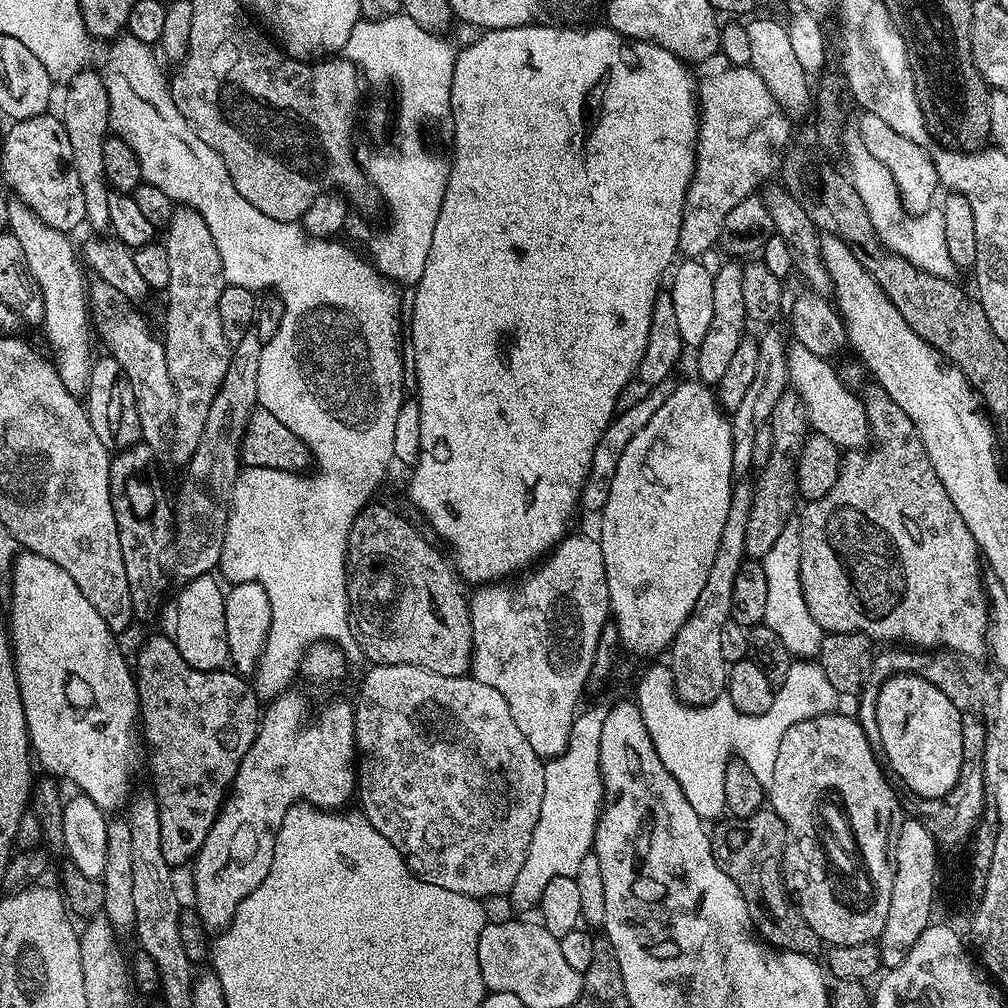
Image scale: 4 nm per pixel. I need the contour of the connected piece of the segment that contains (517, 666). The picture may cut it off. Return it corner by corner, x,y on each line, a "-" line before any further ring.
472,642
471,675
486,686
494,686
510,706
518,730
526,734
534,754
547,762
554,756
560,756
570,742
572,724
566,724
566,710
550,710
550,694
536,692
536,674
522,674
522,660
502,660
496,658
496,648
482,648
478,642

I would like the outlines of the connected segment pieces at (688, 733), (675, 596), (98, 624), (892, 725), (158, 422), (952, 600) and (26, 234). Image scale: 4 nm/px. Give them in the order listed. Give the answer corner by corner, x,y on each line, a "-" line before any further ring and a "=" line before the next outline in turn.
792,662
788,677
778,688
778,698
773,699
770,710
766,710
766,714
761,716
742,714
733,706
726,694
722,694
710,704
693,706
684,703
677,696
676,688
672,684
671,667
664,665
663,668
660,664
654,665
641,678
634,697
634,703
640,709
640,717
644,720
661,762
666,766
668,773
682,786
690,806
700,808
700,812
704,812
704,820
711,820
715,812
720,812
720,772
724,772
724,752
728,752
728,747
740,748
740,752
748,756
748,764
756,768
756,778
760,784
767,786
774,778
772,760
776,756
776,743
786,734
786,730
790,730
792,724
797,724
799,720
804,720
808,716
835,709
836,703
841,703
841,700
840,692
830,684
830,678
826,678
826,674
816,662
=
691,378
671,389
669,397
646,426
622,450
609,484
609,497
599,513
598,539
608,579
608,606
620,636
619,647
636,656
667,653
682,622
694,610
706,574
722,542
722,526
730,514
732,475
732,422
716,403
716,393
=
27,550
21,551
21,556
17,558
16,564
11,565
10,577
12,576
12,616
10,615
10,639
12,641
12,654
16,661
16,677
20,687
20,697
22,706
26,714
26,726
28,727
28,738
31,751
35,759
47,767
45,768
51,775
57,778
65,776
68,780
73,780
77,784
79,791
90,797
99,808
111,810
116,808
128,796
128,755
132,752
132,726
136,726
140,716
139,690
136,686
133,665
126,657
120,653
120,648
116,645
113,629
90,606
90,601
82,590
78,590
78,585
58,562
50,562
50,558
42,558
38,554
=
897,674
890,677
878,690
876,717
878,730
882,733
883,759
886,764
888,760
890,772
892,767
891,775
896,775
913,792
913,797
938,800
960,784
960,771
964,761
962,712
930,681
917,675
=
97,279
95,285
90,288
90,304
94,309
94,316
100,321
95,321
94,328
100,331
102,339
108,343
107,351
116,359
118,366
126,370
126,378
134,386
134,398
138,406
138,422
140,423
140,435
143,443
149,446
165,443
166,433
172,423
175,410
176,391
170,382
170,374
166,366
166,354
163,343
156,340
148,333
148,328
132,312
119,308
122,297
113,286
=
872,386
872,389
868,392
868,397
863,397
863,404
865,408
866,418
868,419
868,427
870,429
871,439
876,440
876,449
873,452
869,450
856,450
851,454
843,457
840,465
840,473
838,474
836,481
832,488
825,494
821,500
809,500
803,506
804,513
798,516
800,521
800,537
802,538
802,556
800,558
800,581
802,582
802,594
806,598
806,606
810,610
810,618
814,618
814,622
818,622
818,626
823,628
825,633
831,634
834,632
864,632
873,641
879,642
879,640
901,640
901,645
911,646
916,650
935,650
935,649
947,649
948,651
955,653
960,658
965,656
980,656
985,655
986,649
988,648
987,630
989,625
989,600
985,593
985,585
980,582
980,564
982,568
982,560
978,555
978,549
976,543
972,541
972,535
970,530
966,526
966,522
962,522
962,518
958,514
958,510
954,506
954,502
950,502
950,494
946,494
946,486
942,486
942,482
938,478
938,474
934,470
934,466
930,462
930,458
926,454
924,449
924,443
922,438
918,434
918,430
914,426
914,422
910,422
910,418
903,412
898,406
898,402
894,402
889,396
884,395
884,389
879,386
=
23,202
9,203
8,231
14,238
18,238
22,254
26,254
26,266
30,266
30,274
34,274
42,290
44,307
42,331
44,340
52,351
50,359
56,366
58,378
62,378
62,386
66,386
70,394
77,398
83,397
88,391
94,353
92,344
88,341
90,306
77,253
75,251
72,253
72,244
63,236
65,233
61,229
51,228
37,212
32,211

